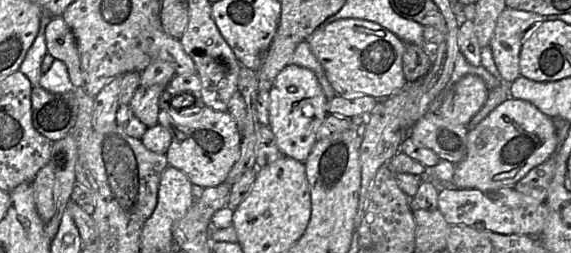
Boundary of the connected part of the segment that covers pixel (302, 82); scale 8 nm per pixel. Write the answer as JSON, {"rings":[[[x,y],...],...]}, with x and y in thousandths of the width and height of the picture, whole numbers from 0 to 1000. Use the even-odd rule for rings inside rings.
{"rings":[[[504,253],[471,356],[471,502],[496,617],[534,640],[555,561],[555,526],[574,455],[574,391],[552,292],[532,265]]]}

